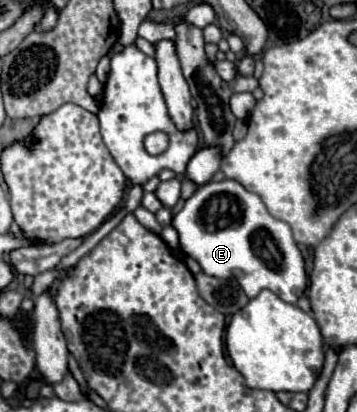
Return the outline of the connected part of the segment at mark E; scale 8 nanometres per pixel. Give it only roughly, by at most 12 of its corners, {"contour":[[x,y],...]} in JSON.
{"contour":[[236,180],[174,214],[182,250],[248,298],[294,304],[304,258],[286,222]]}

